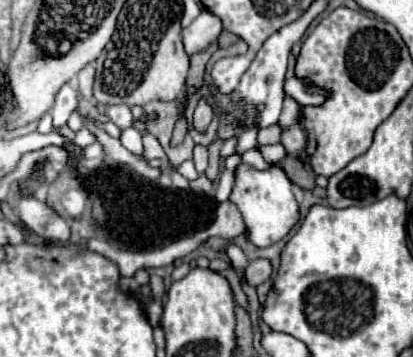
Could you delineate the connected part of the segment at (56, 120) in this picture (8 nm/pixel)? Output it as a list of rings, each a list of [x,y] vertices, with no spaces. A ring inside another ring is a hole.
[[[65,82],[61,86],[61,90],[55,94],[55,102],[51,108],[51,116],[53,116],[53,126],[63,126],[67,124],[69,114],[77,108],[77,98],[79,98],[79,90],[73,82]]]

